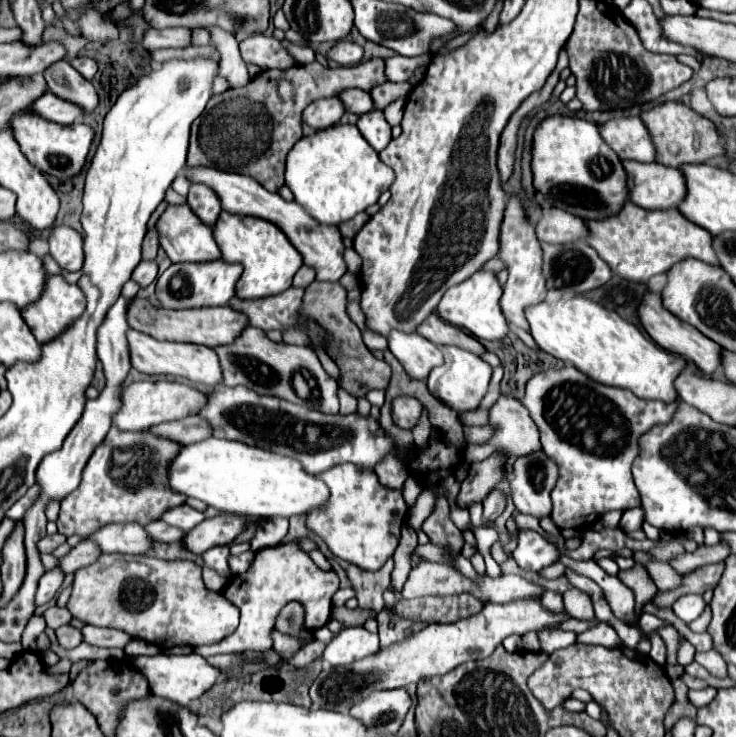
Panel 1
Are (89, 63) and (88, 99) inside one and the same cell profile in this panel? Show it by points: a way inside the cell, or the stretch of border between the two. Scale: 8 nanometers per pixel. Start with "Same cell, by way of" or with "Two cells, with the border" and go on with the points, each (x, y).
Two cells, with the border (70, 62), (71, 65), (82, 76), (84, 76), (84, 78), (87, 78), (88, 80), (92, 81)

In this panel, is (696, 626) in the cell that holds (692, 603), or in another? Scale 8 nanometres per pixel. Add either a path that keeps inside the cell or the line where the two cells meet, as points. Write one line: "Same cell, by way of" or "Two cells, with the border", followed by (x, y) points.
Two cells, with the border (688, 623), (691, 623), (692, 621), (699, 618), (704, 612), (707, 605)

